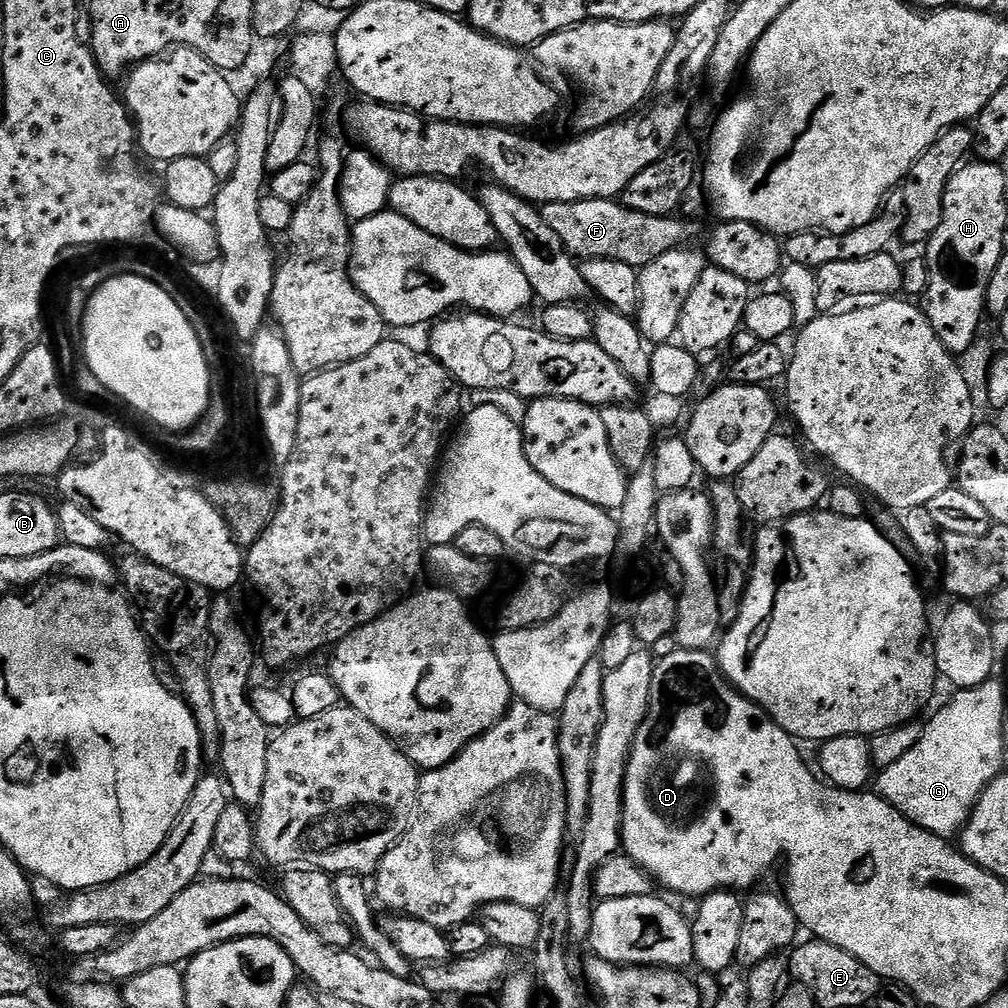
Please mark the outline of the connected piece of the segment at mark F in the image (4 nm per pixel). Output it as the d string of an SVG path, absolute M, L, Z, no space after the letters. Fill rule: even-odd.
M615 199L546 204L543 205L542 213L546 225L558 234L565 251L573 257L617 260L638 270L651 260L656 260L663 252L683 245L688 236L687 226L676 220L680 218L635 212Z

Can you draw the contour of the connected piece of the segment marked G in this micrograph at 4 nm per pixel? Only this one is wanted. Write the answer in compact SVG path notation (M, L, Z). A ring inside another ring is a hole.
M996 678L976 688L957 691L945 708L940 708L924 724L922 738L894 766L879 769L875 791L911 824L935 836L952 838L967 824L978 798L991 780L1001 775L1004 764L1004 688Z

